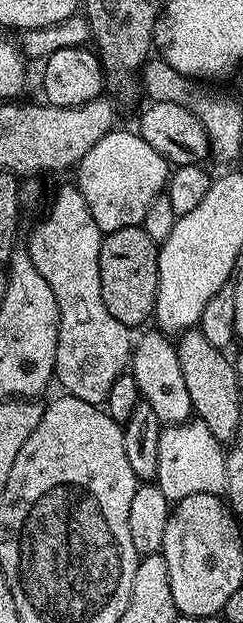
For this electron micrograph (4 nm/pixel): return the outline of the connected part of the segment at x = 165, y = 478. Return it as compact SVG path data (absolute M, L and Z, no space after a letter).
M190 418L184 424L162 427L159 434L159 470L156 486L171 502L191 498L191 494L215 494L221 496L227 489L226 449L222 441L207 430L202 420Z

